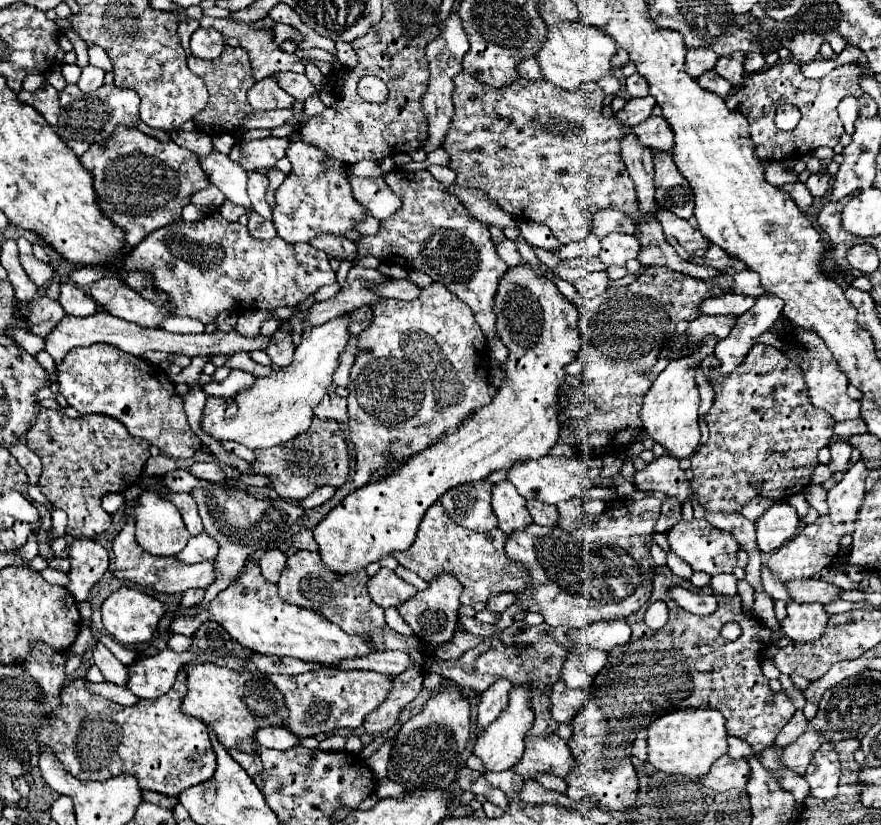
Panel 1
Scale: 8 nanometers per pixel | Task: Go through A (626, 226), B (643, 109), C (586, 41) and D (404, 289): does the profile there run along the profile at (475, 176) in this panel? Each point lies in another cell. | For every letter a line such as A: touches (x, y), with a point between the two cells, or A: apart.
A: touches (618, 210)
B: touches (618, 120)
C: touches (559, 85)
D: apart

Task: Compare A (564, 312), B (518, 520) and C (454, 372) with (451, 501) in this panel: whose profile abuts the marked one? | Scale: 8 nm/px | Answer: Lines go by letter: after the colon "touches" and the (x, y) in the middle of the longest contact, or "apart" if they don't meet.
A: touches (461, 484)
B: touches (492, 506)
C: apart

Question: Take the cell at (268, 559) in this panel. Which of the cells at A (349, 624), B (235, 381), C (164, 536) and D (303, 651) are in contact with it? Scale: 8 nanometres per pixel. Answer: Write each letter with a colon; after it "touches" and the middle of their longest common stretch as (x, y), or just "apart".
A: touches (282, 571)
B: apart
C: apart
D: touches (264, 575)

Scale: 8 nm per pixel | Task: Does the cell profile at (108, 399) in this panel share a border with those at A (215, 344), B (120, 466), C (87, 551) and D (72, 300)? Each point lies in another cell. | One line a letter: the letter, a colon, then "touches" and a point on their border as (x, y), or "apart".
A: touches (100, 343)
B: touches (120, 422)
C: apart
D: apart

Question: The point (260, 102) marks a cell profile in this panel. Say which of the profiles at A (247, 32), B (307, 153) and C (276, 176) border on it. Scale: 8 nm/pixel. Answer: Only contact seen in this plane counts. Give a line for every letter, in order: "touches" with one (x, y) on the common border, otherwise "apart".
A: touches (266, 76)
B: apart
C: apart

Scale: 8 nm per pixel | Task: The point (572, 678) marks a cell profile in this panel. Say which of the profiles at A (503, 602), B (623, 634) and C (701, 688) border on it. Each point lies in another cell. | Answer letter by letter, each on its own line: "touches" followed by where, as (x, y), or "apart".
A: apart
B: touches (593, 647)
C: touches (598, 672)

